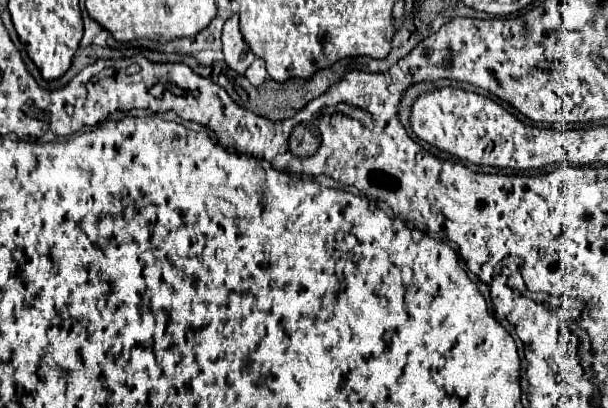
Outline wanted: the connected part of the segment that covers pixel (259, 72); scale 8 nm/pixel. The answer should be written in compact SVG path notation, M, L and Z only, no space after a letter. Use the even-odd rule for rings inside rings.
M255 59L251 65L249 65L249 69L245 71L245 77L249 79L249 83L251 85L255 85L255 87L259 87L265 79L267 79L267 71L265 71L265 63L261 61L261 59Z

